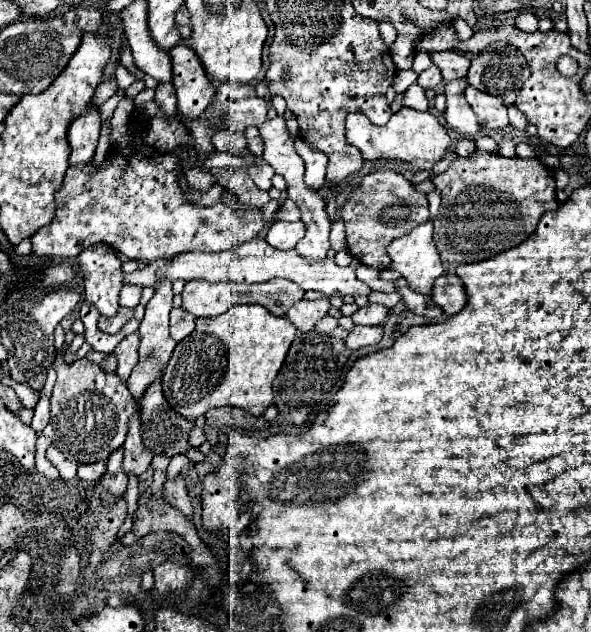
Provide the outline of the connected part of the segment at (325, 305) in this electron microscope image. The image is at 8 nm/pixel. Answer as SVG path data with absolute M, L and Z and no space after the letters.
M321 298L321 300L301 300L297 304L293 304L287 312L287 320L301 332L309 332L313 330L313 326L317 324L317 320L321 320L327 310L329 310L329 300Z

